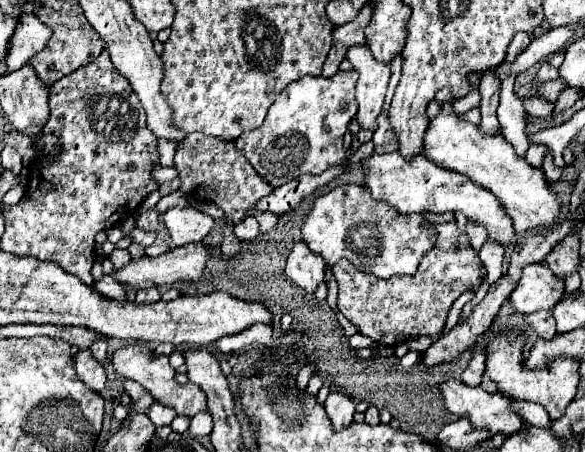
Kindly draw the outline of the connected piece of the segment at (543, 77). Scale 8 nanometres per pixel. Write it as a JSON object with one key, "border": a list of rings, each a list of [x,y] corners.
{"border":[[[545,62],[538,70],[534,82],[533,89],[538,88],[540,84],[546,84],[548,80],[556,80],[559,77],[558,69]]]}

